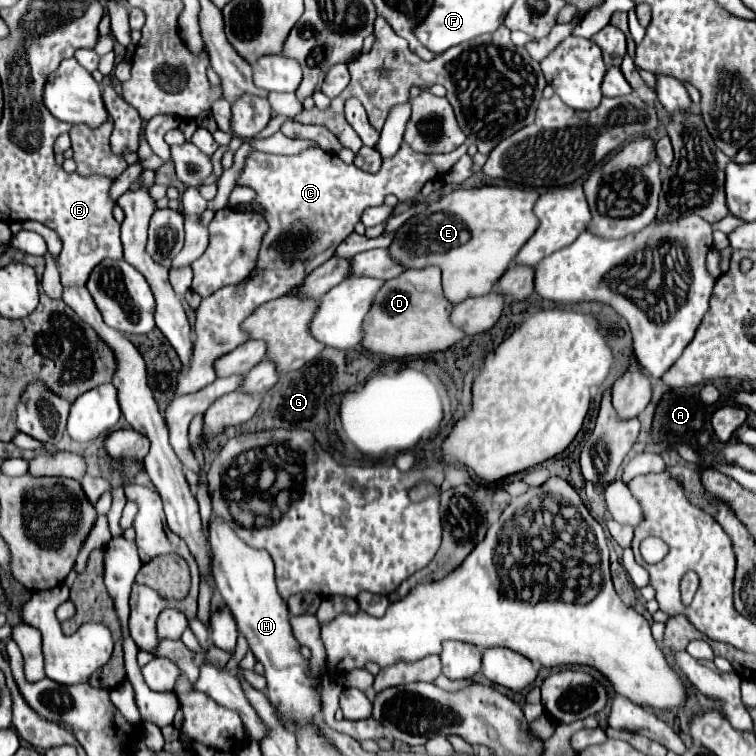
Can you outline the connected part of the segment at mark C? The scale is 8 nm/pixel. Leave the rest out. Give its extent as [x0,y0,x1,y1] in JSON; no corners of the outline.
[176,144,468,396]

